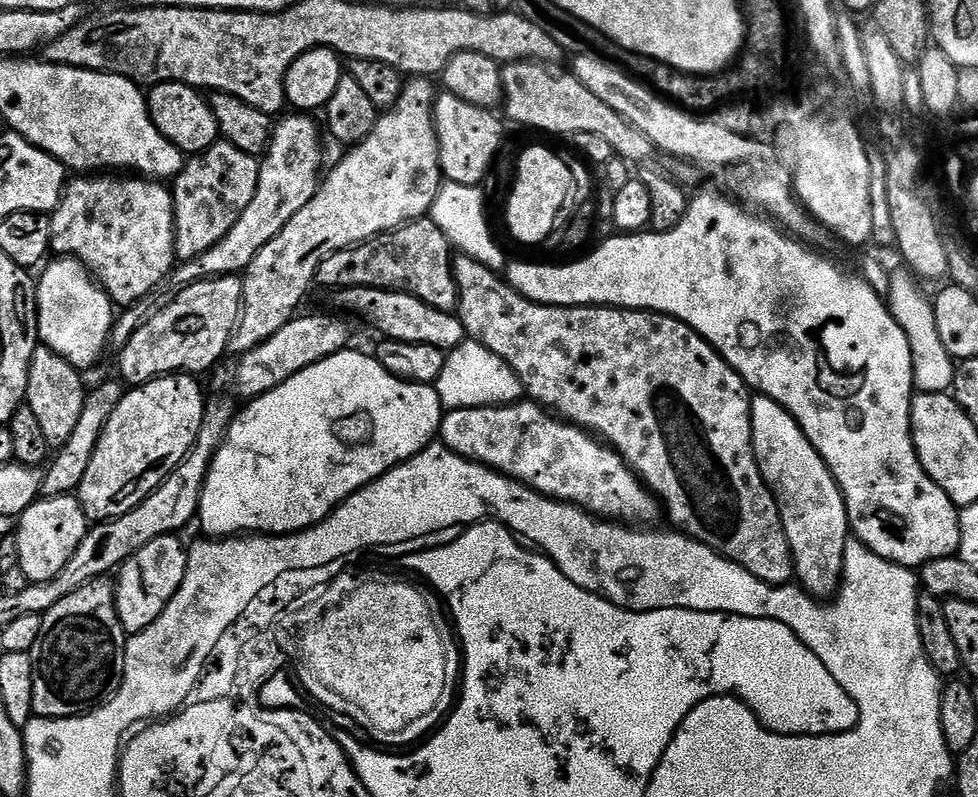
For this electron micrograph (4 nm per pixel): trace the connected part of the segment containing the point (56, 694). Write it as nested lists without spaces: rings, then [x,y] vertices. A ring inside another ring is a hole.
[[[111,579],[91,580],[72,594],[66,594],[66,598],[44,613],[40,622],[32,670],[33,713],[36,716],[48,716],[51,720],[61,720],[67,716],[81,716],[83,712],[95,709],[117,683],[125,643],[126,633],[116,613],[116,590]]]

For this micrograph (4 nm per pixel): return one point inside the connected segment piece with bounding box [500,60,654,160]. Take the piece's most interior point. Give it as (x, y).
(537, 94)

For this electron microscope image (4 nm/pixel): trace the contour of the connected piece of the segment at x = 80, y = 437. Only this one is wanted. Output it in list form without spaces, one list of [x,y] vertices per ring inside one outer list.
[[[119,379],[104,380],[87,389],[84,401],[82,402],[82,415],[78,417],[78,423],[70,438],[60,448],[55,449],[54,455],[47,461],[43,469],[44,477],[40,487],[40,496],[71,496],[79,489],[82,478],[86,478],[86,466],[90,466],[90,458],[98,446],[98,438],[118,402],[122,402],[126,388]]]

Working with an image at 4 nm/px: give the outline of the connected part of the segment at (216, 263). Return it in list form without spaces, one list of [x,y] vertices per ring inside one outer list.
[[[284,114],[275,121],[272,137],[268,143],[268,151],[264,153],[260,160],[260,173],[258,174],[258,190],[254,190],[254,199],[251,200],[250,206],[246,206],[246,210],[242,214],[242,218],[238,218],[238,222],[234,222],[234,226],[230,226],[230,234],[226,234],[226,238],[222,238],[222,242],[218,242],[214,246],[210,246],[210,250],[206,250],[206,254],[202,254],[197,260],[186,260],[177,263],[172,271],[168,273],[164,283],[158,285],[149,296],[143,300],[137,300],[134,304],[129,304],[123,309],[124,312],[115,317],[112,326],[112,335],[110,344],[113,349],[119,350],[124,344],[130,340],[134,334],[134,330],[148,319],[149,315],[156,311],[157,308],[164,307],[170,299],[170,294],[182,291],[186,286],[198,283],[199,280],[205,278],[215,278],[217,276],[235,276],[243,273],[245,268],[250,266],[250,262],[254,262],[254,258],[258,258],[258,250],[262,250],[262,246],[266,246],[266,242],[270,242],[280,233],[282,226],[286,226],[286,222],[290,222],[290,218],[294,218],[294,214],[298,214],[298,210],[302,210],[302,206],[306,206],[306,202],[310,202],[310,198],[314,198],[316,189],[320,187],[322,179],[322,168],[320,172],[320,163],[324,160],[324,148],[320,145],[320,132],[322,136],[322,128],[312,121],[313,117],[308,114],[292,114],[296,116],[288,116]]]

